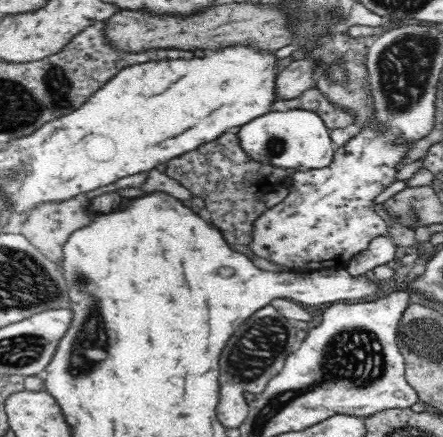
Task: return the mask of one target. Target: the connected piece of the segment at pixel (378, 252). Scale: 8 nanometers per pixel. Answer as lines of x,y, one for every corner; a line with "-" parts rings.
376,237
376,239
372,239
370,247
364,249
364,253
358,253
346,265
346,269
352,277
360,277
360,275
366,275
368,271
372,271
378,265
390,263
396,255
400,255
400,253
398,253
396,243
390,237

